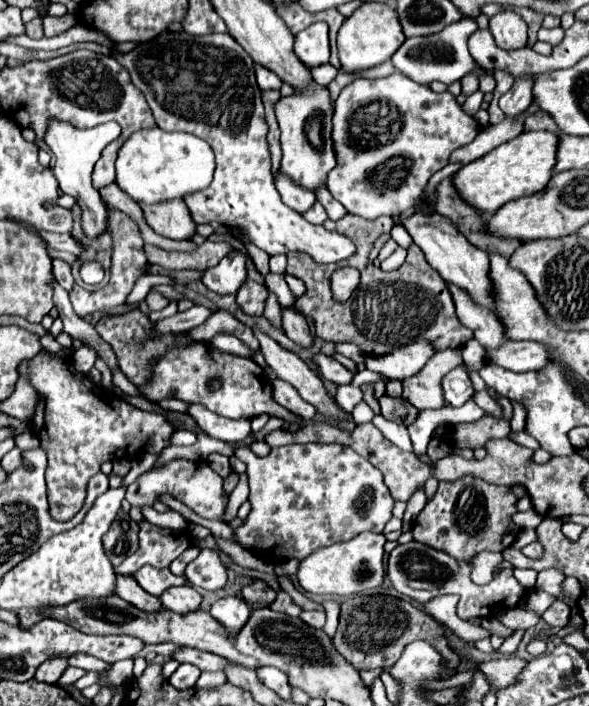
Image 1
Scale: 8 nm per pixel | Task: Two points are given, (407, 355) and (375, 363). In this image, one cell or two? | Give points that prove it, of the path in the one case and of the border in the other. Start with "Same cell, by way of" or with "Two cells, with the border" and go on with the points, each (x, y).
Same cell, by way of (391, 364)

